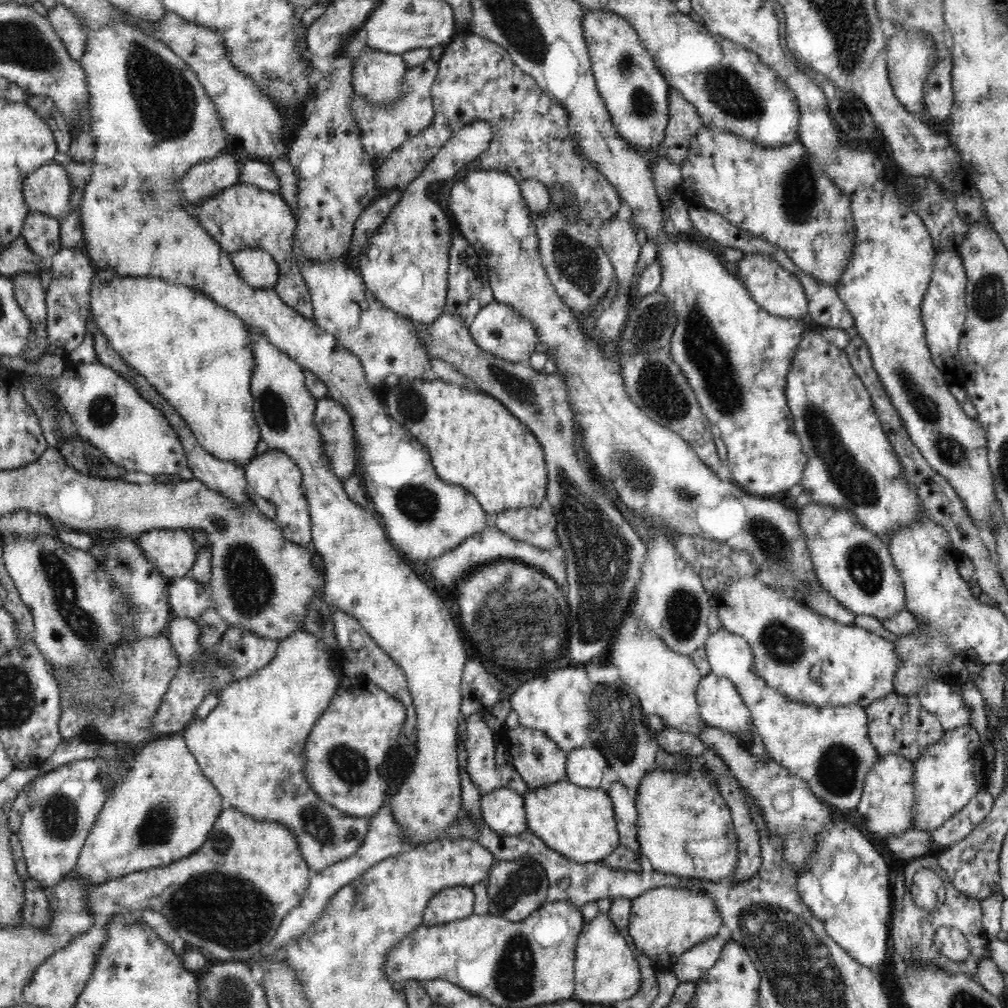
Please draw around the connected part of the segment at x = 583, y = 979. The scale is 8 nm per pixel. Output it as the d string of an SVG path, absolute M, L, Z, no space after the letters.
M599 914L583 926L575 948L574 996L585 1005L609 1007L620 1000L628 1000L642 984L639 963L614 921L607 914Z

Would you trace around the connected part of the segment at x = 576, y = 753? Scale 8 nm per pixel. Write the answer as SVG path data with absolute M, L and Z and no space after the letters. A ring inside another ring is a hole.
M592 745L567 752L566 778L582 788L598 788L608 761L600 749Z

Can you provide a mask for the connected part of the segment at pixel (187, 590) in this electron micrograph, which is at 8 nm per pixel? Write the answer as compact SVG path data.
M175 577L167 590L173 617L196 619L214 609L212 585L200 584L194 577Z

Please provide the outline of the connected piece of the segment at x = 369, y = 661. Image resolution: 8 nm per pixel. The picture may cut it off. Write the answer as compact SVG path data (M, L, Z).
M342 611L333 612L334 633L338 639L338 648L342 653L342 664L344 676L364 675L370 682L379 686L380 689L390 694L390 697L397 698L406 707L407 717L397 742L402 746L414 746L417 744L417 718L410 689L408 689L405 672L388 656L372 637L362 628L362 625L349 614Z

